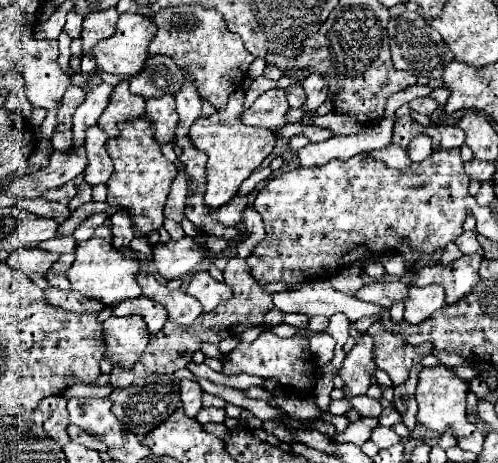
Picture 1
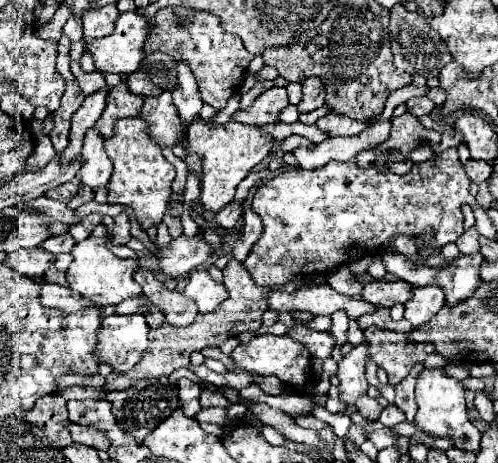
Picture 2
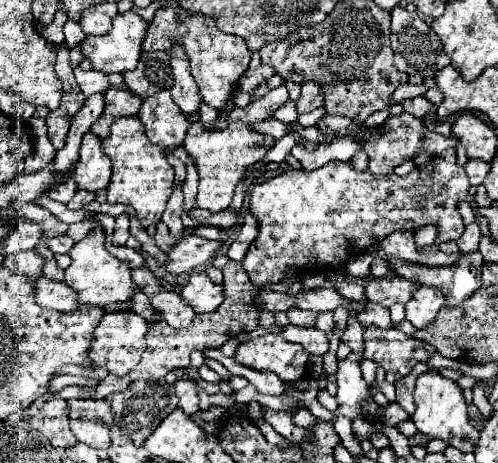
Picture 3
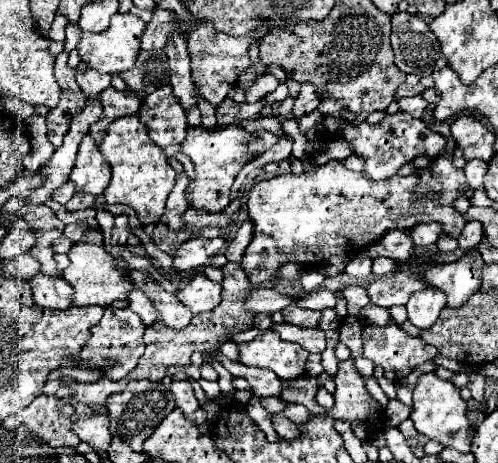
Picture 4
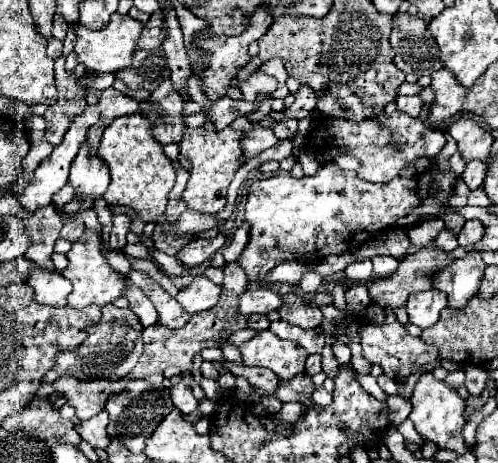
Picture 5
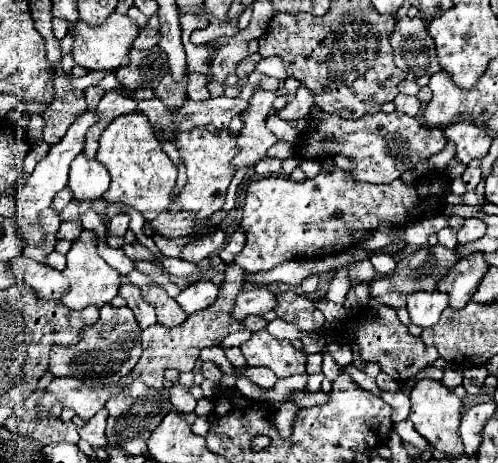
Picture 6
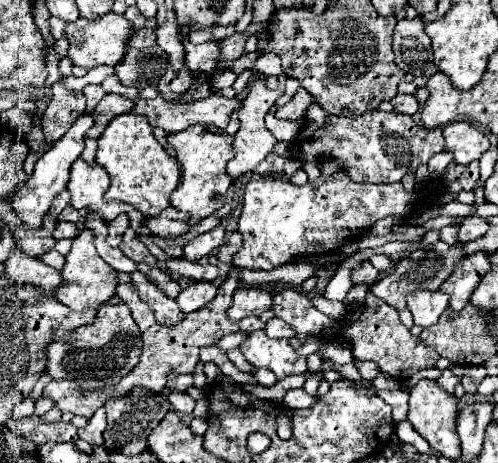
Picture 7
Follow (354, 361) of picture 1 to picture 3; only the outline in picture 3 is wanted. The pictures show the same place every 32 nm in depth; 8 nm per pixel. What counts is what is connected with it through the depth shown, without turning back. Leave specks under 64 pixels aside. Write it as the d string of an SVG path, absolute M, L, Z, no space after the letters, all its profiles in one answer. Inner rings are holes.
M362 350L360 352L350 352L346 360L338 362L338 372L336 372L336 402L338 408L332 412L334 416L346 416L346 418L356 418L364 414L364 400L370 398L368 384L362 378L362 372L358 368L358 362L362 360Z

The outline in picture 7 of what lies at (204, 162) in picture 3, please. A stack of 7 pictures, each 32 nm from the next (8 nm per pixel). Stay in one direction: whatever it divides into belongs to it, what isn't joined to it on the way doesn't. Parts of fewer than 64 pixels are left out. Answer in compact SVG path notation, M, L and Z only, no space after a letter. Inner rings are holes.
M196 124L182 132L166 134L166 142L170 148L176 150L176 158L184 168L184 176L170 196L170 204L180 212L188 212L190 214L188 224L192 226L198 220L216 212L226 200L228 186L232 184L230 176L226 174L226 164L232 158L232 136L206 132L200 124Z

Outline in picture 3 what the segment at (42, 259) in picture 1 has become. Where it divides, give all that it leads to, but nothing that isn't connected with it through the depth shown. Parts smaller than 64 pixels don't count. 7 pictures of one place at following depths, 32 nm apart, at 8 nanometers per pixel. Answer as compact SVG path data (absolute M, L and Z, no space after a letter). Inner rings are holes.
M28 250L28 252L20 252L16 256L10 256L8 260L4 260L2 266L6 266L14 274L20 274L28 280L34 280L34 276L40 276L44 262L34 250Z

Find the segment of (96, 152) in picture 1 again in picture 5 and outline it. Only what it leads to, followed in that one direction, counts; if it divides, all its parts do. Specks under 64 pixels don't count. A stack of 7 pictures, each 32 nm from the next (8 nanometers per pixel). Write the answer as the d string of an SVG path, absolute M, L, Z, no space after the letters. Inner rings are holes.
M82 144L82 150L74 158L70 166L70 186L76 190L78 198L98 198L106 192L110 184L108 166L98 158L98 154L90 156L88 144Z

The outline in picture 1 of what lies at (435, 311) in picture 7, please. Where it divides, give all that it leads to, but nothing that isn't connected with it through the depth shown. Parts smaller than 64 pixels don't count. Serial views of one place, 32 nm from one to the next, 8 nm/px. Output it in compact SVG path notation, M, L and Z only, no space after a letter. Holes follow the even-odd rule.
M410 286L410 296L404 304L404 320L410 324L422 324L444 306L444 290L440 286Z

